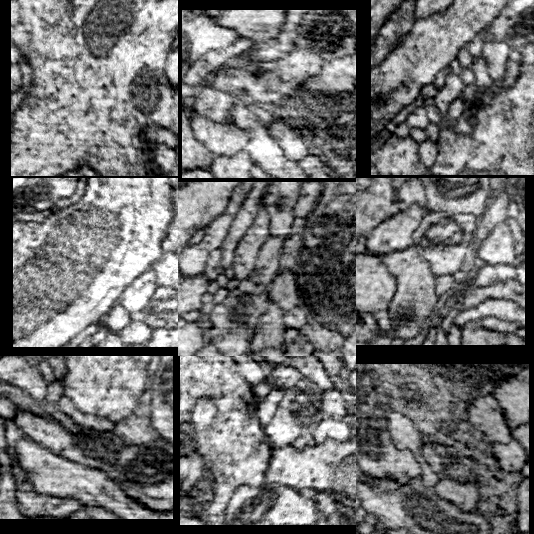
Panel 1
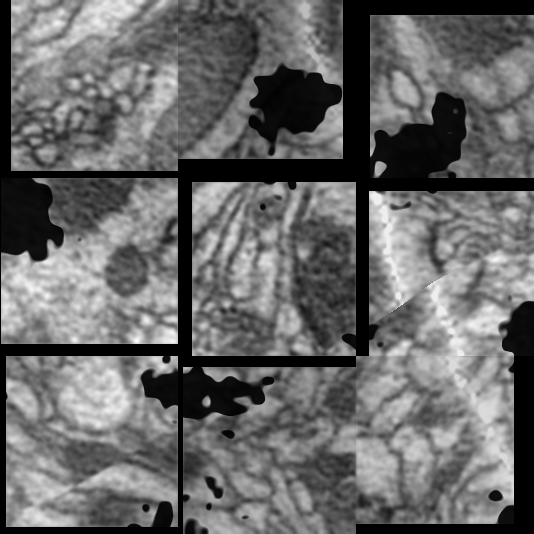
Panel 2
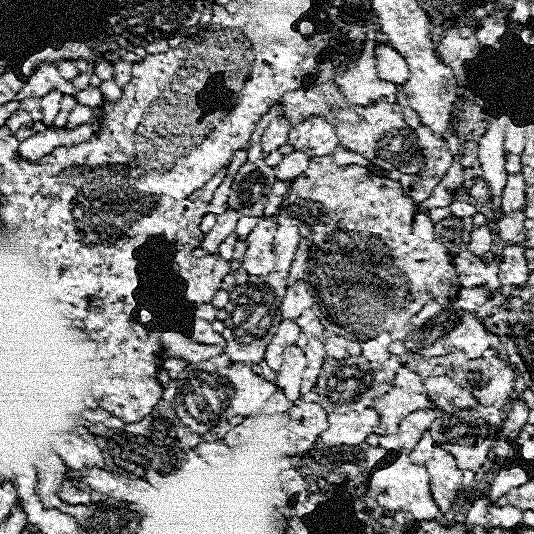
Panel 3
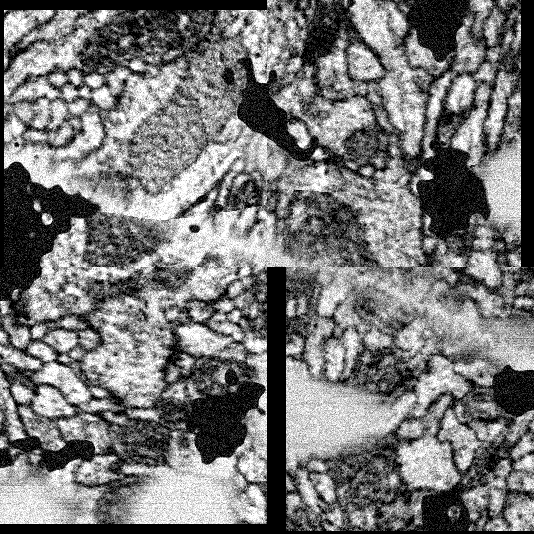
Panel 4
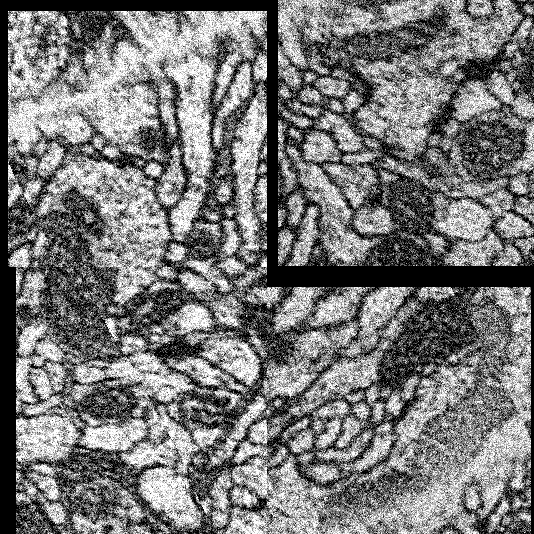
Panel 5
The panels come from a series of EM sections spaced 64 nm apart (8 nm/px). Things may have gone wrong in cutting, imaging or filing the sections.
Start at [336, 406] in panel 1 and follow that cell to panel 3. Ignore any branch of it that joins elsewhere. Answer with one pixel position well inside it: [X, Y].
[482, 240]

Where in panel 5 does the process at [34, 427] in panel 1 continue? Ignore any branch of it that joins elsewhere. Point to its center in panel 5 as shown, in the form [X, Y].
[319, 147]

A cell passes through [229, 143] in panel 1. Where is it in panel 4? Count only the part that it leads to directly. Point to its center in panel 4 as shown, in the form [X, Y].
[256, 470]

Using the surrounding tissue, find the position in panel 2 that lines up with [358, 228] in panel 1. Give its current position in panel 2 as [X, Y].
[362, 407]

